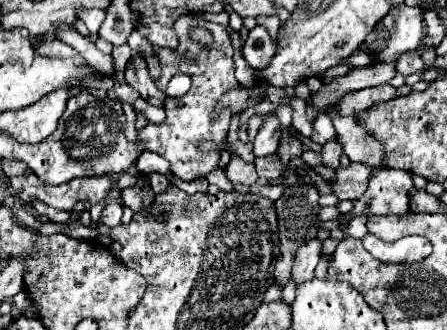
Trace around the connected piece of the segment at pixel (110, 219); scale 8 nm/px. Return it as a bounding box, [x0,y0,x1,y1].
[101,199,121,227]

